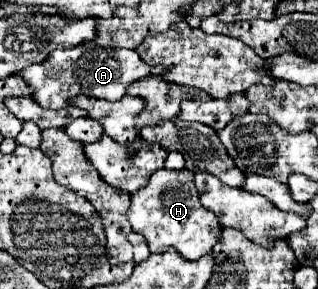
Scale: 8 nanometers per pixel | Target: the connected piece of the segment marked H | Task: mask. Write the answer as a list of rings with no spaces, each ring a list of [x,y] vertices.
[[[158,169],[150,177],[148,185],[132,195],[128,219],[132,229],[146,237],[152,253],[162,253],[166,247],[174,247],[182,257],[190,261],[208,255],[220,233],[218,217],[200,203],[194,185],[194,173],[188,169]]]

